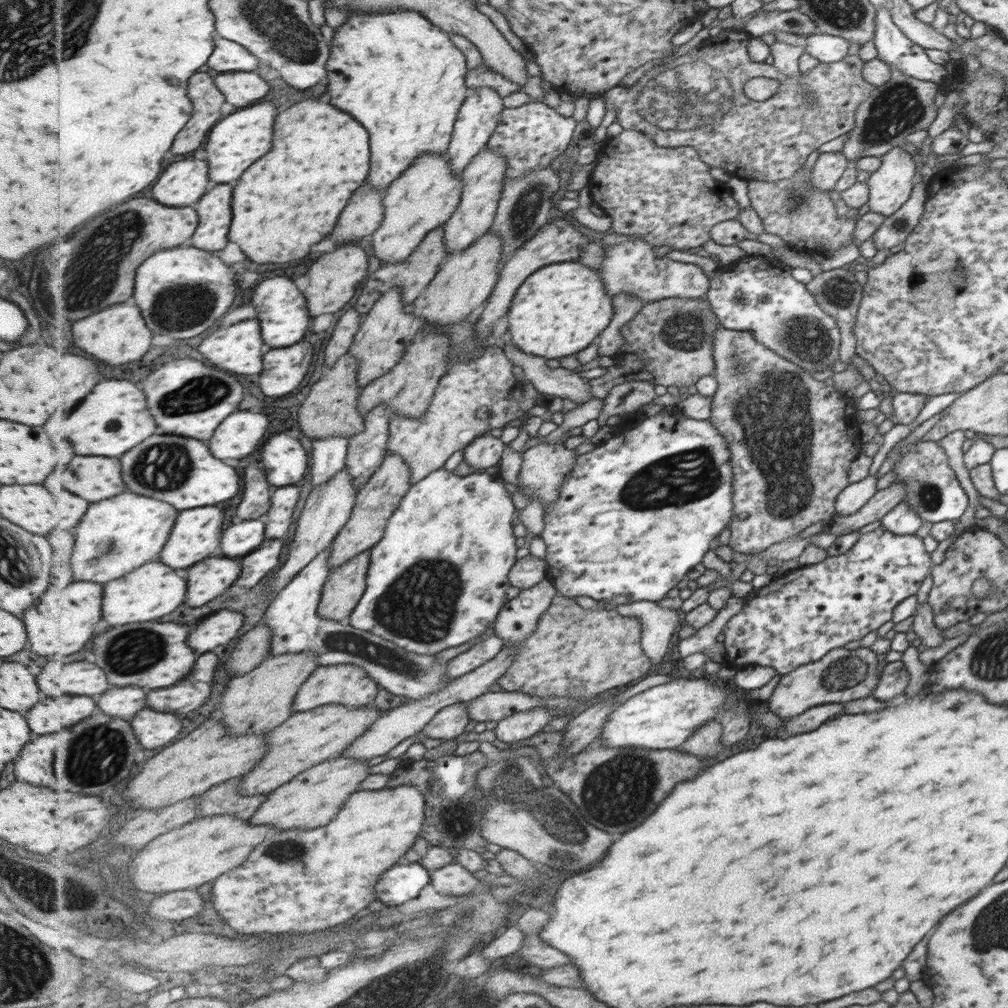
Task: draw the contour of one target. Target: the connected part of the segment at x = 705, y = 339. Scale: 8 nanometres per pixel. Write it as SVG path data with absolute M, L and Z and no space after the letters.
M665 298L647 303L637 316L622 328L624 343L620 350L639 348L647 354L647 370L653 374L653 384L661 386L693 386L699 379L714 375L714 334L720 325L719 317L704 298Z

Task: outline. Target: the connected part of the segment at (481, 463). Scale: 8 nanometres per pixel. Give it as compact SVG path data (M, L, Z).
M483 435L476 438L464 451L463 460L471 466L491 468L503 458L505 444L500 437Z

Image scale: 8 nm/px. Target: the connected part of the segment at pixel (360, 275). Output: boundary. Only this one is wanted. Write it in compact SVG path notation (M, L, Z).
M347 244L337 252L319 258L309 272L311 286L307 288L307 300L311 306L311 314L321 316L321 314L339 312L345 304L351 302L351 298L355 298L357 288L365 280L367 272L369 272L369 254L363 246L357 244Z

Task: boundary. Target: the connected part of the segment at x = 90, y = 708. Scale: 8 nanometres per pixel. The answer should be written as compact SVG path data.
M57 696L39 700L27 714L27 726L33 734L51 734L57 730L67 730L81 720L93 716L97 702L85 696Z

